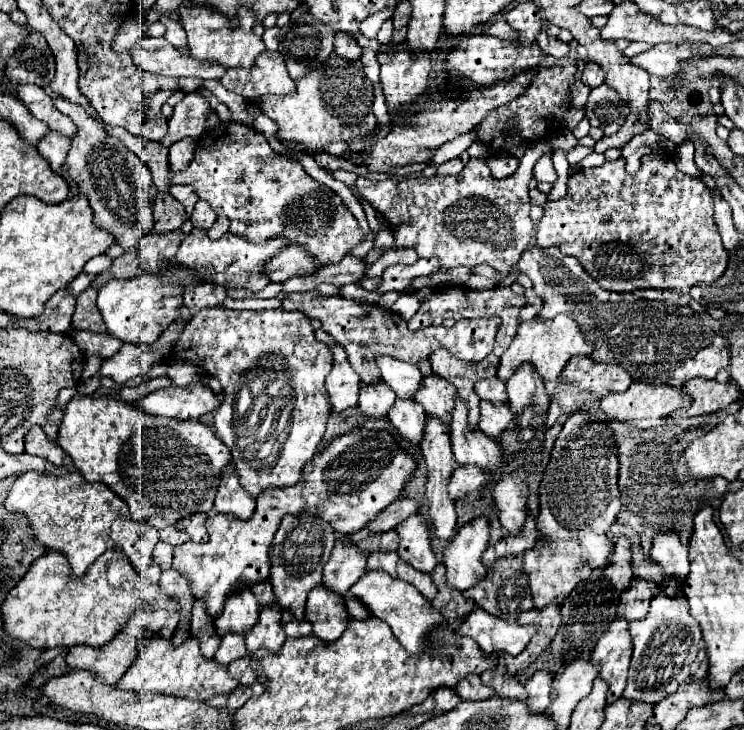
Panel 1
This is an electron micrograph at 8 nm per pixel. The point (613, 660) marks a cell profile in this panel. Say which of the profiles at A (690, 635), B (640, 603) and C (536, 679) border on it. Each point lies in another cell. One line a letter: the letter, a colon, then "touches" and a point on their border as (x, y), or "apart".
A: touches (630, 657)
B: touches (623, 618)
C: apart

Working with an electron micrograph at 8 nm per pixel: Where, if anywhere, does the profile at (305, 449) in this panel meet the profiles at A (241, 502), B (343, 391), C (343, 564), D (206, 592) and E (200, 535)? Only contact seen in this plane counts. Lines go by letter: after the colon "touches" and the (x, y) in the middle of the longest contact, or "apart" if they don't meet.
A: touches (241, 482)
B: touches (325, 378)
C: apart
D: touches (300, 477)
E: apart

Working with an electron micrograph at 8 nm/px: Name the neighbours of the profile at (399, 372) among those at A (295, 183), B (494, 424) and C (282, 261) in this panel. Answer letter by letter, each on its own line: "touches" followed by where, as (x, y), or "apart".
A: apart
B: apart
C: apart

